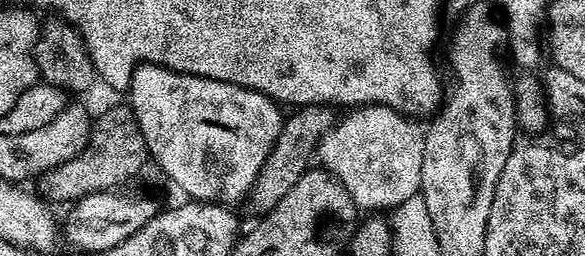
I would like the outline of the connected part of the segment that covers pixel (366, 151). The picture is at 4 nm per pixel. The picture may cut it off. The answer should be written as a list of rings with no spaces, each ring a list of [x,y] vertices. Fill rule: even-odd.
[[[364,104],[339,119],[318,144],[318,162],[350,192],[364,212],[391,211],[402,200],[420,193],[426,133],[419,121],[389,106]]]

